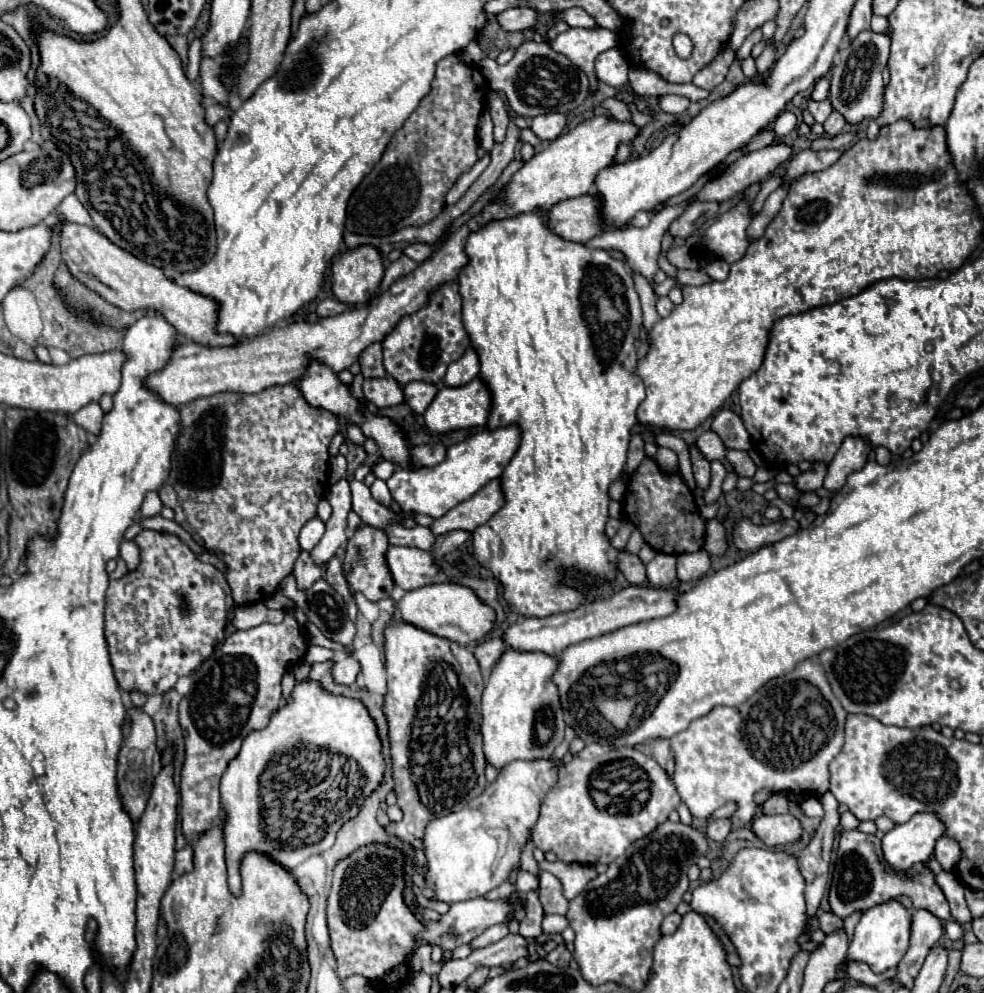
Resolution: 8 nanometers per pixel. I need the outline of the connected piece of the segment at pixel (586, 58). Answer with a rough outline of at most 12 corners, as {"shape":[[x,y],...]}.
{"shape":[[603,27],[569,29],[551,41],[557,53],[589,75],[593,61],[619,45],[619,35]]}

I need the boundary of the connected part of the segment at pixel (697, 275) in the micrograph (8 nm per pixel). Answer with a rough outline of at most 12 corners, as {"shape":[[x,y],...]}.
{"shape":[[681,269],[675,277],[681,285],[705,285],[713,279],[703,271]]}

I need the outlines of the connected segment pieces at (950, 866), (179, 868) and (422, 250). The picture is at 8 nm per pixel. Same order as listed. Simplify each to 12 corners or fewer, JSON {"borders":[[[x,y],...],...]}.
{"borders":[[[941,837],[935,859],[943,871],[953,873],[961,861],[961,845],[953,837]],[[185,845],[175,855],[175,875],[193,869],[193,849]],[[411,243],[403,249],[407,257],[423,263],[431,257],[431,245]]]}

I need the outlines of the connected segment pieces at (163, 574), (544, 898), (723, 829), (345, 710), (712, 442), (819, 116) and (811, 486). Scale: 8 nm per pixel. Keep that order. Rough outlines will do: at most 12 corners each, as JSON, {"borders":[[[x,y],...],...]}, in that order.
{"borders":[[[173,533],[105,595],[123,691],[169,691],[225,639],[225,575]],[[539,876],[539,899],[547,915],[565,915],[569,901],[561,881]],[[715,819],[707,827],[707,837],[723,841],[733,829],[733,821]],[[297,681],[221,779],[231,893],[383,785],[363,701]],[[705,431],[695,443],[707,461],[725,459],[727,447],[715,431]],[[809,101],[809,113],[823,123],[831,113],[831,101]],[[815,461],[809,471],[793,477],[801,493],[823,485],[827,465]]]}

